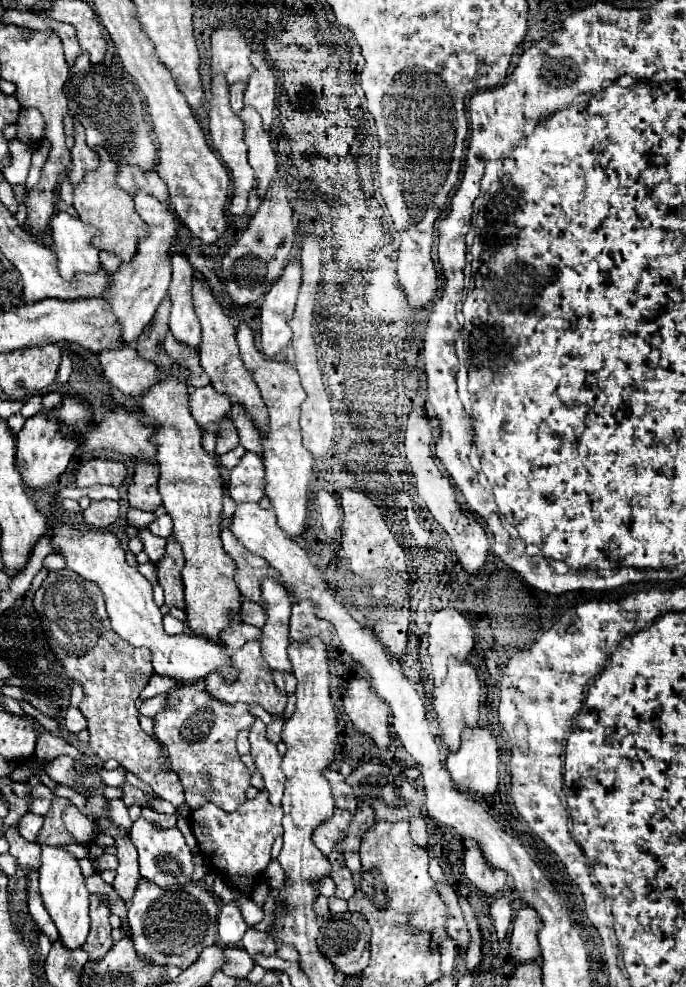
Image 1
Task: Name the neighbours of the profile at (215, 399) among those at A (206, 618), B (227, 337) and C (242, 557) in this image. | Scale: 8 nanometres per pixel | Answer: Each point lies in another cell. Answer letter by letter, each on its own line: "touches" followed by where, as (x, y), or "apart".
A: touches (189, 410)
B: touches (221, 393)
C: apart

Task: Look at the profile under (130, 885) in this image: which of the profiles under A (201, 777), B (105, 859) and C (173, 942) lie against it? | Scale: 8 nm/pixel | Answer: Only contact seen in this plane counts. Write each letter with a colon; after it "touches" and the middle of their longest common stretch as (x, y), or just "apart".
A: apart
B: touches (118, 861)
C: touches (134, 891)

